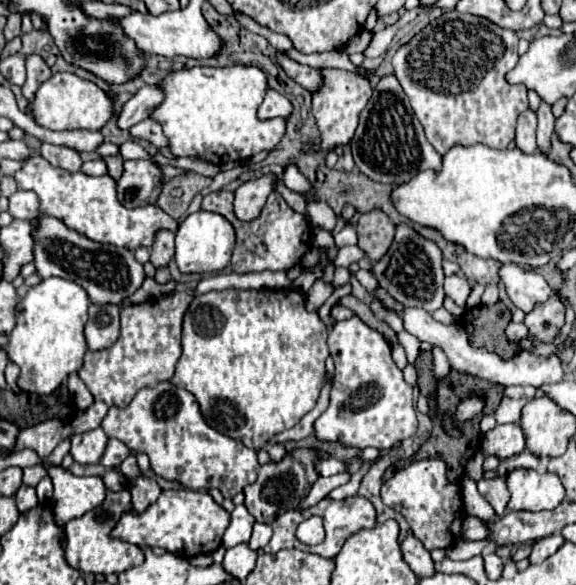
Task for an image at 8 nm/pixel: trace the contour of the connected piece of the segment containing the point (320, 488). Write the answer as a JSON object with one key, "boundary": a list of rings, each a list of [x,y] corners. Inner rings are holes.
{"boundary":[[[343,472],[343,474],[335,474],[335,476],[329,476],[329,478],[323,478],[319,476],[317,482],[311,486],[311,492],[307,494],[307,498],[301,502],[303,508],[309,508],[309,506],[315,506],[321,498],[325,498],[333,488],[345,484],[349,480],[349,474]]]}

